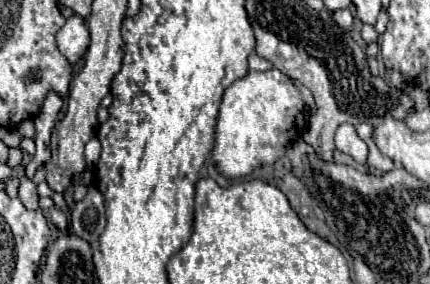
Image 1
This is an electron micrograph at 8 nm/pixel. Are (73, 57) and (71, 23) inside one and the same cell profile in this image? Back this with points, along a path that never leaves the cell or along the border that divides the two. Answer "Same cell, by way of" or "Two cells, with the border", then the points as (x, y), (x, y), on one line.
Same cell, by way of (82, 38)

